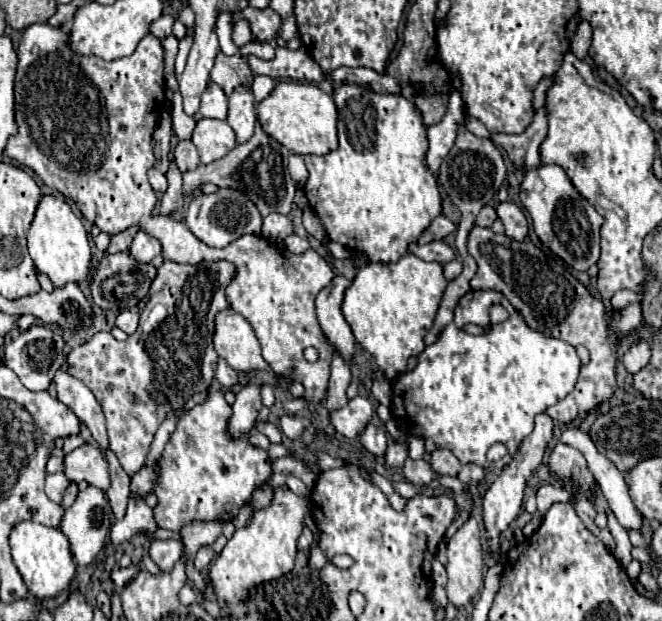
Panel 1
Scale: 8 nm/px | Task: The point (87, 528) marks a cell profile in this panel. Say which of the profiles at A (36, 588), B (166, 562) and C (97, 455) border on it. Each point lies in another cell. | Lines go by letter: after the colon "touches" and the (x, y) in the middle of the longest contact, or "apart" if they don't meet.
A: touches (70, 546)
B: apart
C: touches (98, 488)

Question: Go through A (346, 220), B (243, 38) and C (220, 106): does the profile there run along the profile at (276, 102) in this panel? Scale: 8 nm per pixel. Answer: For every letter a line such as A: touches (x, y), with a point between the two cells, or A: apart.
A: touches (337, 130)
B: apart
C: apart

